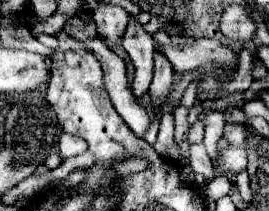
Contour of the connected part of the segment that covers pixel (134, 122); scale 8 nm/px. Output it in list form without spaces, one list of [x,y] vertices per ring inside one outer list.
[[[96,38],[86,40],[84,50],[88,50],[102,64],[104,84],[110,94],[110,100],[114,102],[114,108],[118,110],[122,120],[128,124],[128,128],[138,138],[142,138],[150,124],[150,118],[148,118],[148,112],[136,102],[136,98],[130,90],[124,60],[120,56],[116,56],[112,50],[108,50],[102,40],[96,40]]]

